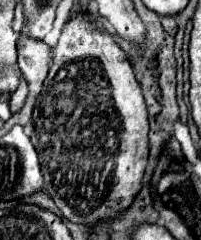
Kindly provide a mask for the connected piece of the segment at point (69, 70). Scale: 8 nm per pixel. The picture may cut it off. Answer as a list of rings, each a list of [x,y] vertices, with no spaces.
[[[74,18],[70,20],[64,28],[62,28],[62,36],[54,48],[54,58],[52,58],[52,66],[50,66],[50,72],[48,72],[48,78],[44,82],[44,88],[36,100],[36,108],[34,108],[34,114],[32,114],[32,124],[34,124],[34,130],[30,134],[30,140],[40,156],[40,166],[42,166],[42,174],[44,174],[44,186],[48,190],[48,194],[54,198],[56,206],[62,210],[62,216],[76,222],[76,224],[94,224],[98,220],[106,220],[106,218],[112,218],[116,210],[124,210],[126,206],[130,206],[132,198],[138,194],[140,190],[140,184],[142,184],[142,174],[144,174],[144,168],[146,168],[146,158],[148,158],[148,112],[146,112],[146,104],[142,100],[142,90],[140,90],[140,82],[136,80],[134,76],[134,70],[128,62],[128,56],[124,54],[124,50],[118,48],[118,44],[94,30],[86,18]]]

